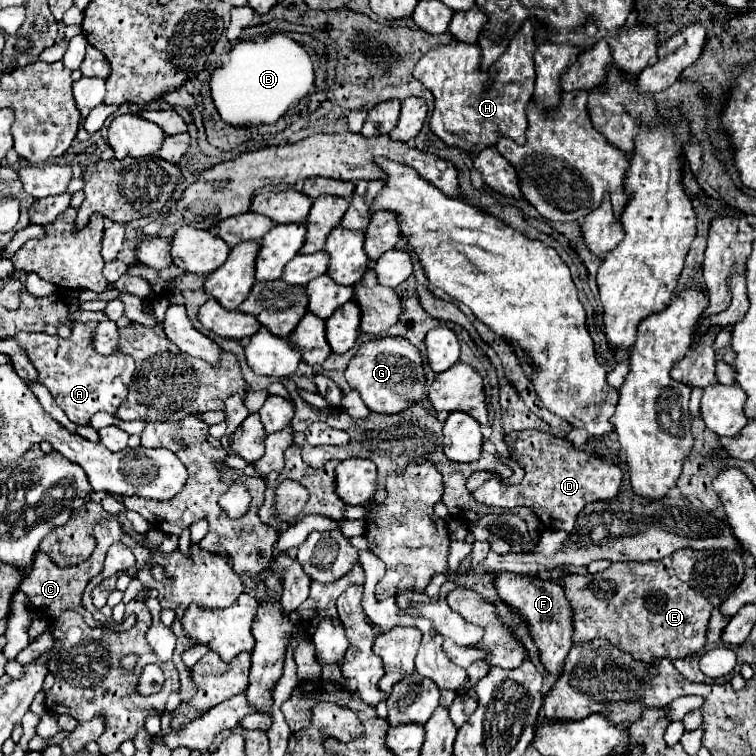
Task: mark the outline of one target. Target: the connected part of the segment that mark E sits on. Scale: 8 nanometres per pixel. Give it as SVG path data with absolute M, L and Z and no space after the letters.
M679 550L673 556L649 562L613 562L607 570L597 574L571 574L561 584L567 600L573 606L573 642L589 642L593 638L607 638L619 650L629 652L635 660L647 664L647 674L655 676L655 662L661 658L677 660L699 652L707 644L707 622L711 610L719 606L743 580L743 554L729 550Z

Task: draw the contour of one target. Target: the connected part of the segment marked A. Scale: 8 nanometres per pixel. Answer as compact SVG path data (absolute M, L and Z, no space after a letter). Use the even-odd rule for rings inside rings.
M97 322L75 324L69 338L33 334L33 332L15 334L13 338L15 342L19 342L27 358L37 368L39 382L53 394L55 402L63 408L67 418L79 426L87 424L89 418L99 410L117 414L117 408L125 400L131 376L135 372L131 356L127 354L101 356L99 352L95 352L95 346L91 346L95 326Z

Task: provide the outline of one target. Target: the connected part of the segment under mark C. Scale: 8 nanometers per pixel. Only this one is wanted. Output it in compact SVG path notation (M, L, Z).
M103 520L103 522L97 522L97 524L95 524L95 530L93 530L95 540L97 540L97 546L95 546L91 558L87 558L87 562L81 562L79 566L73 566L73 568L67 568L67 570L57 568L57 566L51 562L51 558L49 558L47 554L37 552L37 554L35 554L35 562L33 562L33 564L35 564L35 570L21 582L21 590L29 594L29 600L31 600L33 608L37 608L43 616L49 616L49 620L55 620L55 618L59 618L59 614L61 614L63 610L73 608L73 610L81 612L81 614L87 618L87 622L91 622L91 626L95 626L93 616L91 616L91 614L85 610L85 606L81 604L83 590L85 590L85 586L89 584L89 580L91 580L93 576L97 576L97 574L103 570L105 552L107 552L107 548L109 548L111 544L117 542L119 532L121 532L119 520Z

